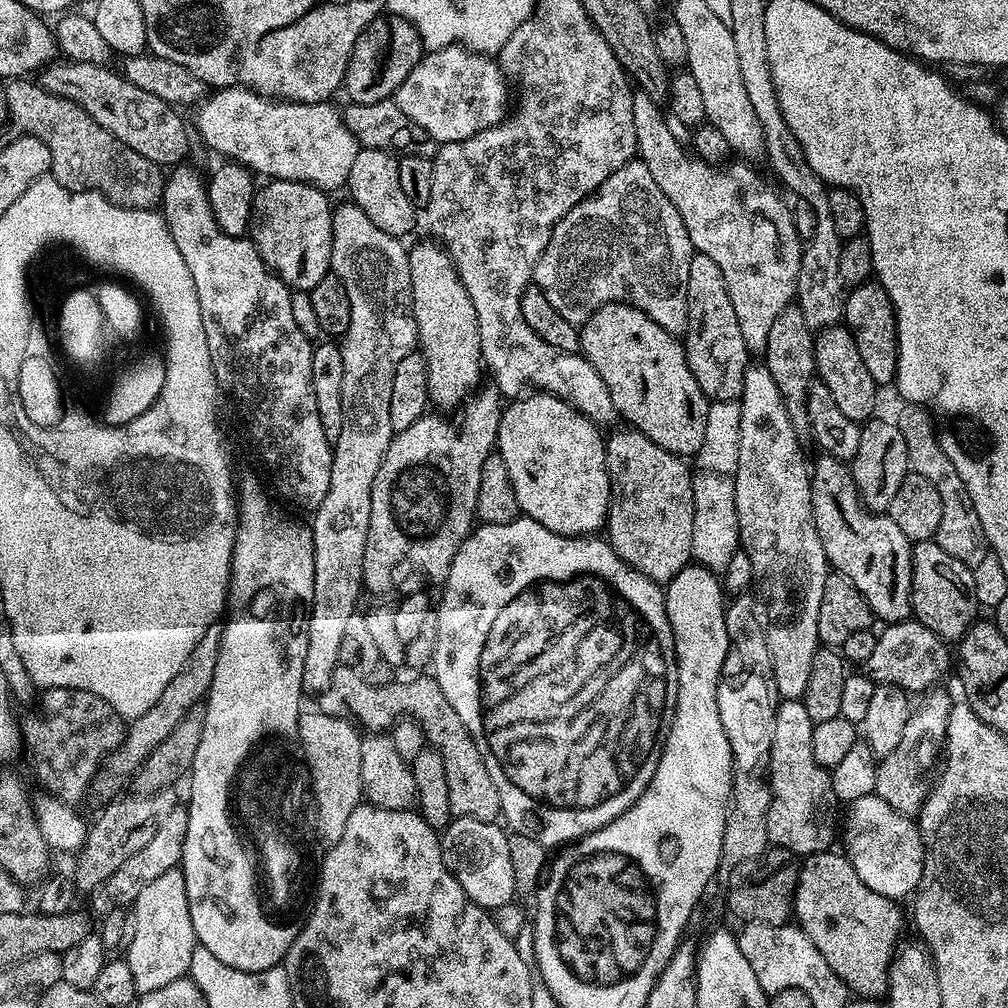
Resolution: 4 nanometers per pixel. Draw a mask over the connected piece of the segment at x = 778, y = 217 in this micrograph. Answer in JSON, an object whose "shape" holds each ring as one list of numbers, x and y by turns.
{"shape":[[633,91,632,105,639,160,644,163,646,170,650,170,650,178,658,182,662,194,666,194,666,198,674,202,674,210,682,214,682,222,686,226,686,234,690,234,693,249,706,254,706,258,711,258,718,265,718,270,722,270,730,302,734,302,734,315,738,318,738,326,742,329,742,338,749,353,763,354,766,350,766,340,770,338,770,330,778,314,782,314,782,310,796,294,802,241,792,221,790,204,776,193,777,185,771,180,772,185,756,169,759,167,748,162,735,162,736,164,728,162,723,166,717,166,708,163,707,160,701,160,699,156,689,151,666,128,665,113,661,105,651,100,644,92]]}

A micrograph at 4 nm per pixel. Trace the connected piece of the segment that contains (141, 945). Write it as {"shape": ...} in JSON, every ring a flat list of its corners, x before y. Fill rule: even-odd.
{"shape":[[174,867,143,886,131,914,135,917,135,935,134,942,126,951,126,959,130,974,134,974,137,993,162,990,164,986,170,986,170,982,185,979,189,975,188,967,198,941,194,922,190,922,183,871]]}

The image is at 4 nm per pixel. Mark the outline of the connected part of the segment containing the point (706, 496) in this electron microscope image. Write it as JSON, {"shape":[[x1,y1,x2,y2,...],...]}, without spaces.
{"shape":[[697,471,692,477,694,486,694,538,692,560,711,572,724,574,731,558,740,548,738,510,734,498,734,479,722,472]]}

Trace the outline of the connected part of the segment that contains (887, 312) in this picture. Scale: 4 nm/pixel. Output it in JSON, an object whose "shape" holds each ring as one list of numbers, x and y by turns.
{"shape":[[876,282,858,284,843,297,843,304,843,323,852,333,854,342,858,346,858,354,862,354,862,363,866,365,870,378,874,378,878,386,891,385,896,378,898,338,896,337,896,311,892,308,886,290]]}

